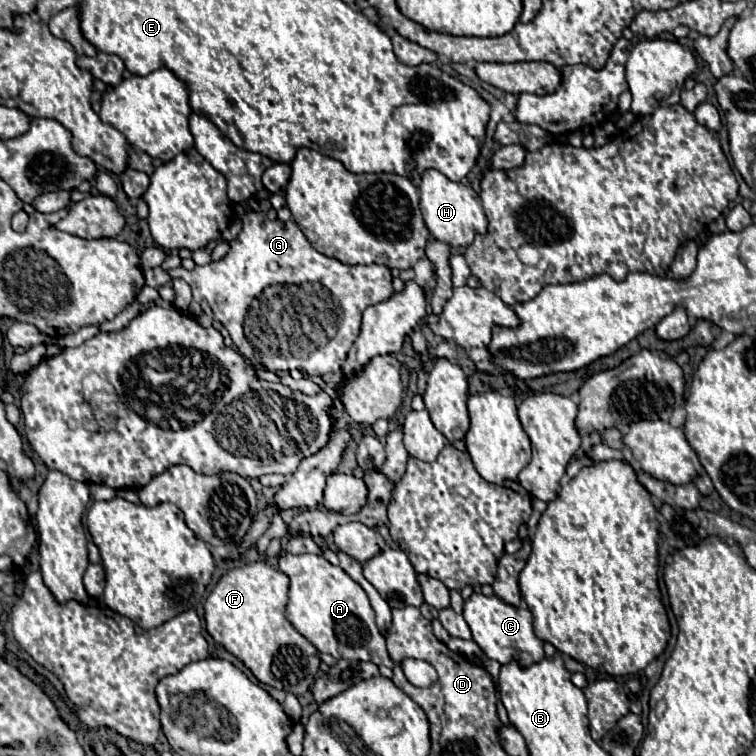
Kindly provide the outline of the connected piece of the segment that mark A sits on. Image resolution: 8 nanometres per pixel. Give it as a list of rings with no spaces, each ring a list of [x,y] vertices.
[[[280,552],[278,570],[290,578],[286,618],[308,642],[318,648],[318,652],[332,654],[334,658],[372,660],[378,666],[384,664],[392,668],[384,636],[376,628],[374,610],[366,592],[340,566],[330,564],[320,554]]]

